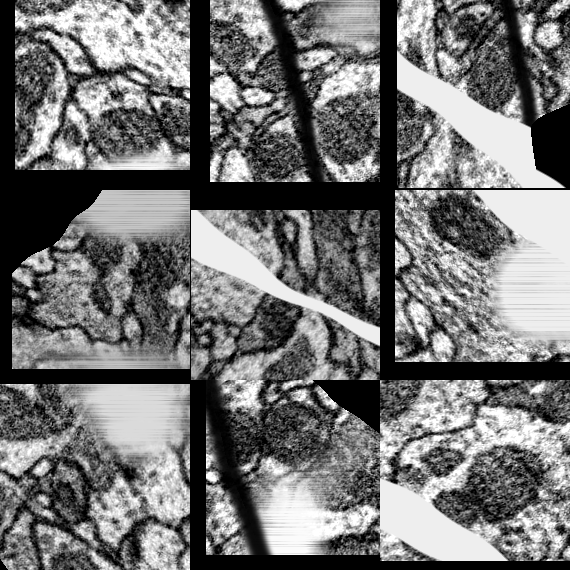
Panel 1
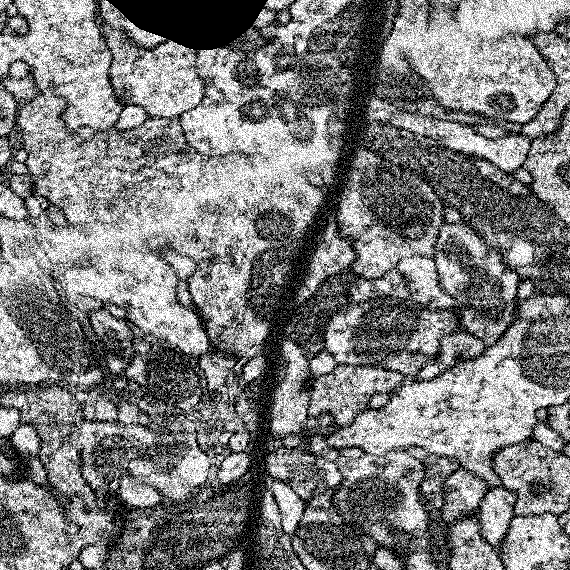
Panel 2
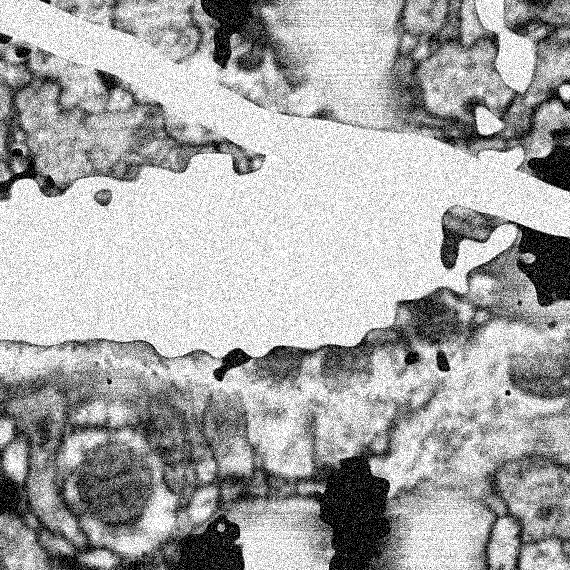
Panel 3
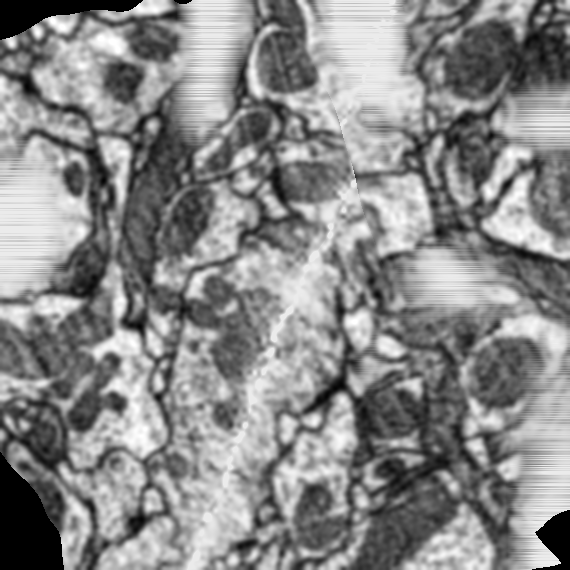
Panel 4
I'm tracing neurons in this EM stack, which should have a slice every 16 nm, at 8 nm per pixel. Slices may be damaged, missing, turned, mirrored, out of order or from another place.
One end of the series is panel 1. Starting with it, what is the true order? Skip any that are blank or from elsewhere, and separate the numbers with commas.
1, 4, 3, 2

